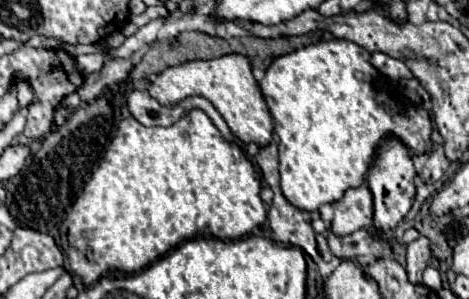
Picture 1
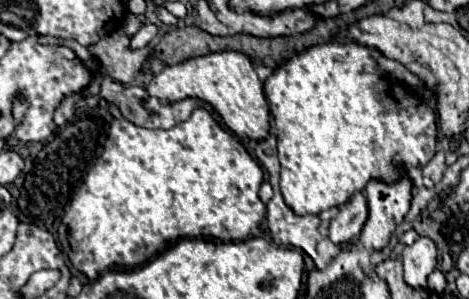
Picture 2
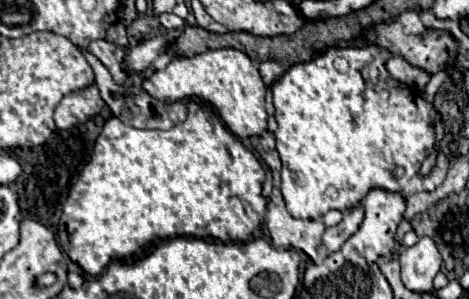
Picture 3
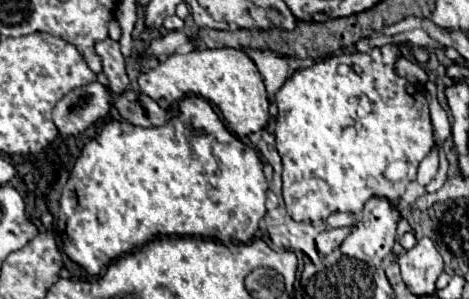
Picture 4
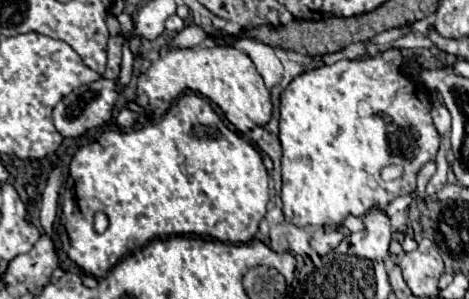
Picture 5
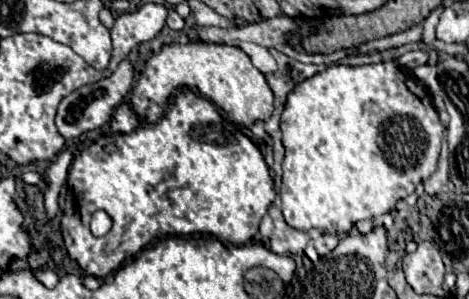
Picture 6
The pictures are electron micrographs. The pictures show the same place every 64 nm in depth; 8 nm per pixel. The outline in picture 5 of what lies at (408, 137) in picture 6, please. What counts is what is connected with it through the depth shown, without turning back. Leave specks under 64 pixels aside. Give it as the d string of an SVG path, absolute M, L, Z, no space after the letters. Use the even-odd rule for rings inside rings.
M388 50L380 56L374 58L366 58L366 60L340 60L336 64L330 66L322 66L316 70L310 70L302 76L298 76L296 80L292 80L292 84L288 84L288 88L284 90L282 102L280 102L280 142L282 142L282 210L288 222L292 222L298 228L304 226L334 226L340 228L340 224L346 220L346 216L366 216L372 208L378 208L380 212L386 210L386 206L396 198L396 196L406 196L412 194L416 188L416 174L418 170L428 162L428 160L436 160L436 152L440 146L440 134L432 122L432 114L430 114L430 96L426 90L422 90L420 86L416 86L416 82L412 82L408 76L402 74L402 54L400 50ZM400 164L402 166L402 174L394 180L382 180L382 170L388 166Z

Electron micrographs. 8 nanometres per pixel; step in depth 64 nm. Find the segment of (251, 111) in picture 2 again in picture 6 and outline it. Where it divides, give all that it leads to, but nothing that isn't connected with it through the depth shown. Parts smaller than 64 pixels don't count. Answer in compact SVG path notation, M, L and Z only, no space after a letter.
M194 40L186 44L166 44L160 48L160 52L148 56L140 80L130 92L130 106L136 112L138 120L142 124L154 124L160 120L170 94L180 86L198 88L202 96L212 100L230 116L230 120L242 126L250 126L254 120L268 120L274 110L274 94L270 92L270 86L262 72L252 64L250 56L244 50L228 44Z

